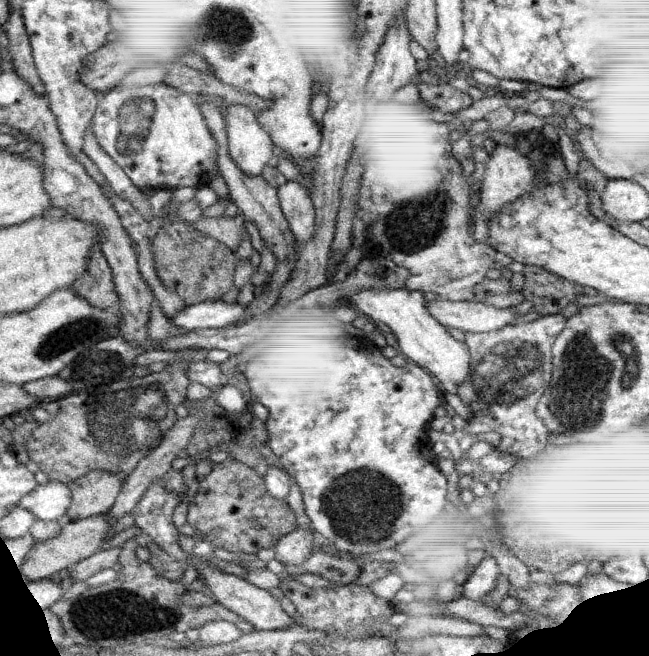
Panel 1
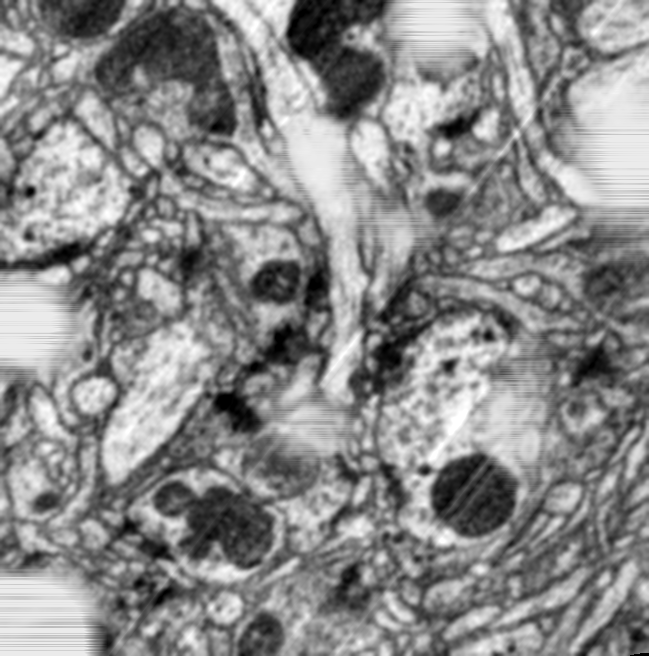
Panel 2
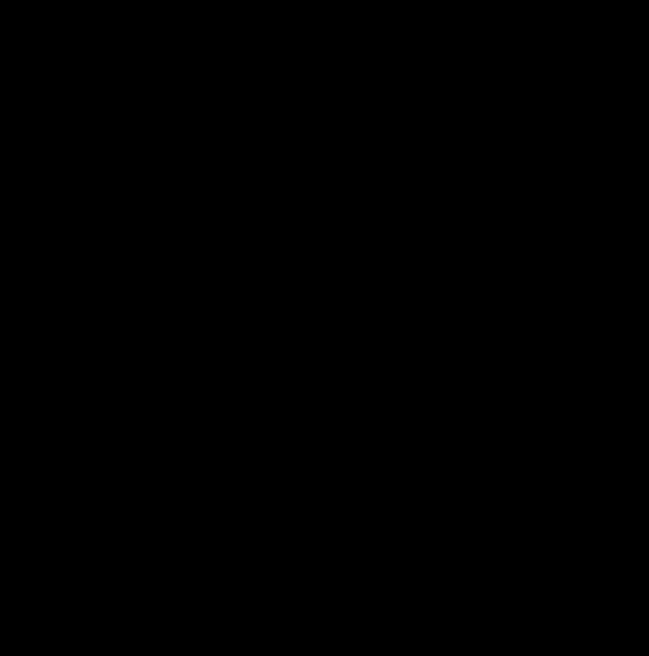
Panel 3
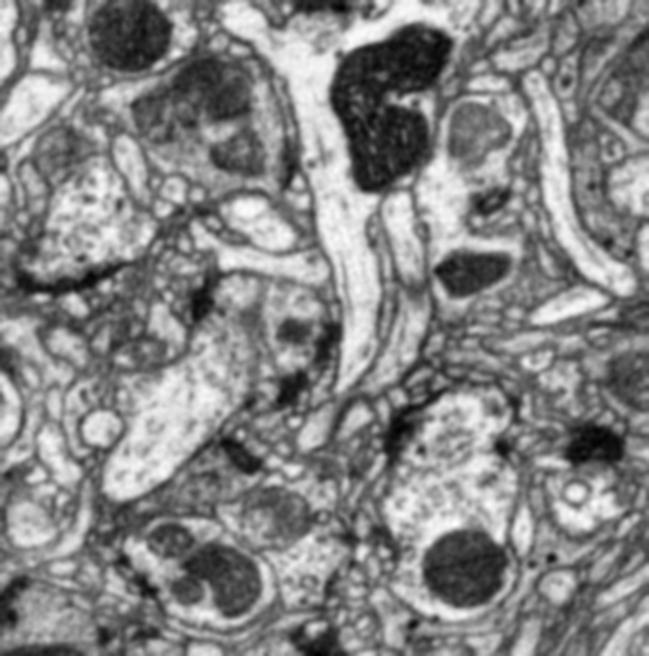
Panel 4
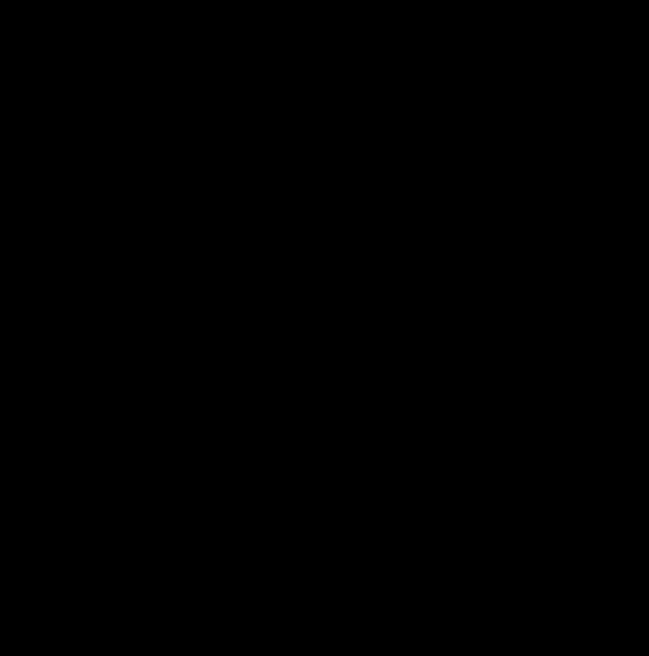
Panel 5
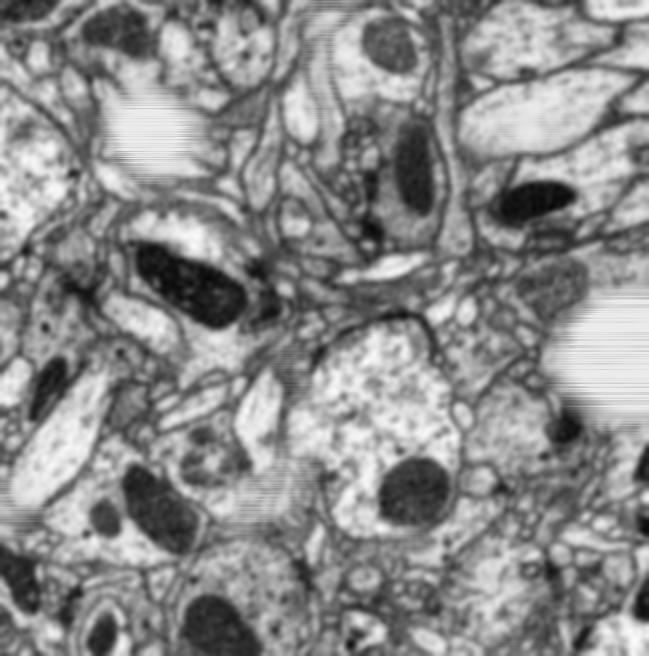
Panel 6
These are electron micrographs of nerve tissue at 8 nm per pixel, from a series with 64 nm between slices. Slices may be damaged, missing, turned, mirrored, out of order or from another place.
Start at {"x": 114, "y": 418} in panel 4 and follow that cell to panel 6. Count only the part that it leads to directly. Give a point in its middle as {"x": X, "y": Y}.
{"x": 15, "y": 384}

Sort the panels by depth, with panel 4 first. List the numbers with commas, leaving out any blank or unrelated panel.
4, 2, 1, 6

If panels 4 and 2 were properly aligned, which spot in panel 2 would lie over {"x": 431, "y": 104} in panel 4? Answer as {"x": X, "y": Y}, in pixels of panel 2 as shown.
{"x": 391, "y": 38}

